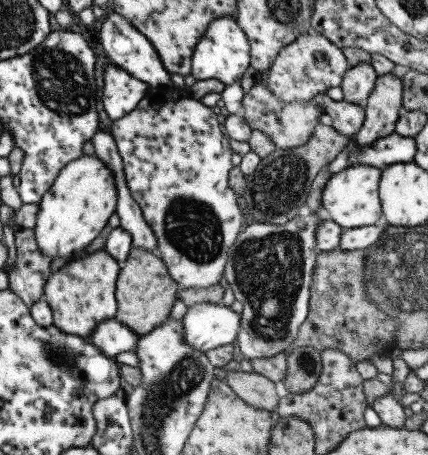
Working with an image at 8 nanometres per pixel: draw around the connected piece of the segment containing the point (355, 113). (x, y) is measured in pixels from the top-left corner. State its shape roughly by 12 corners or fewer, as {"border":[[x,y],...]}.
{"border":[[324,93],[315,103],[324,106],[330,127],[352,138],[362,126],[361,105],[335,102]]}

